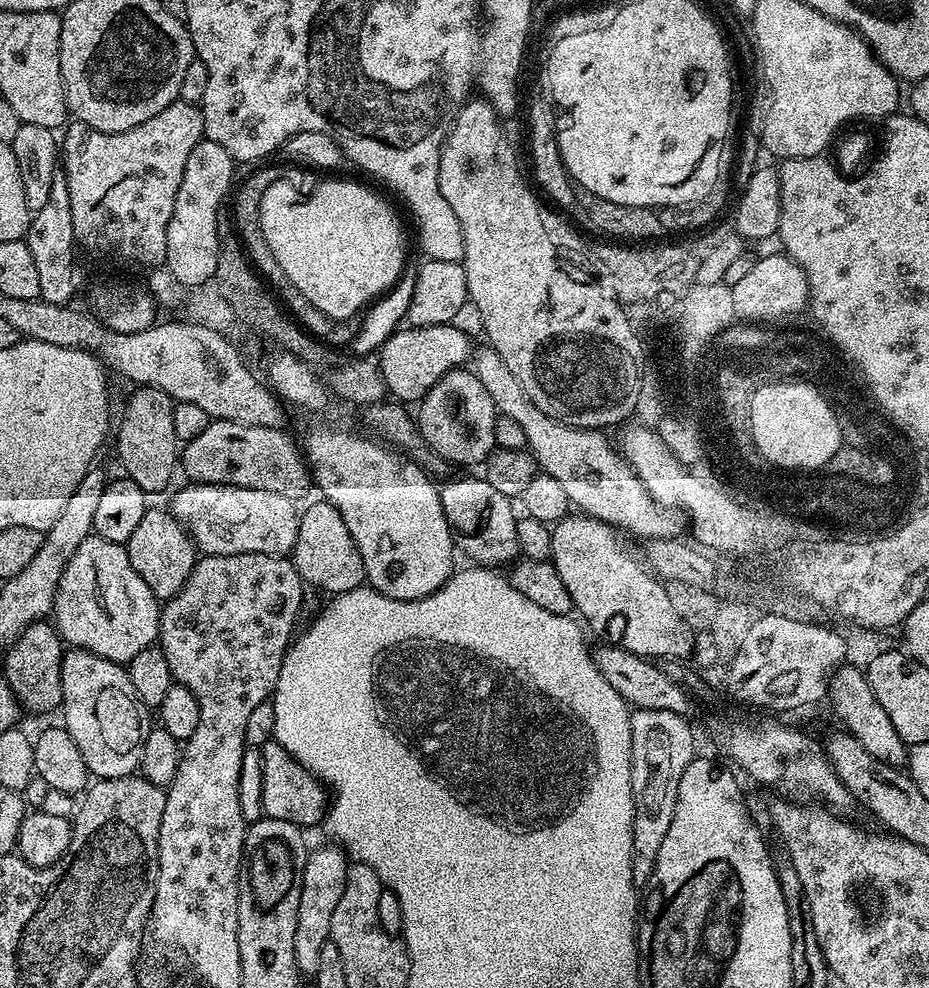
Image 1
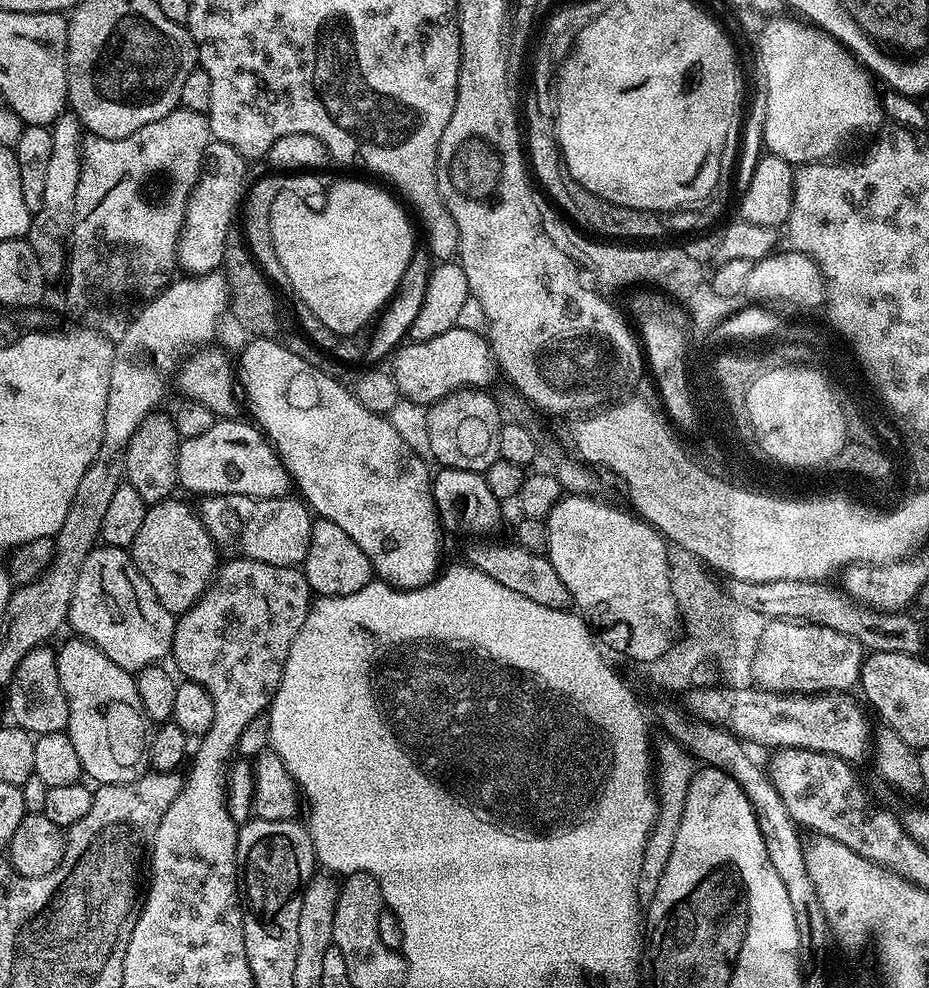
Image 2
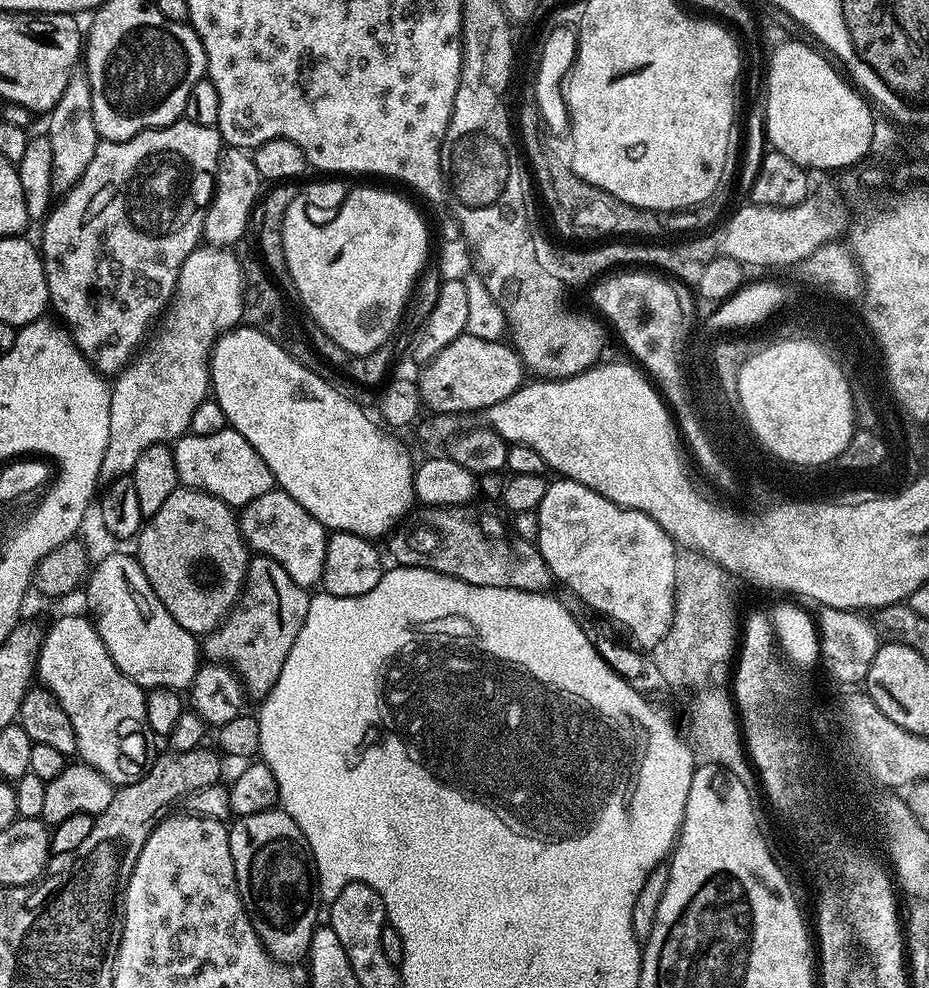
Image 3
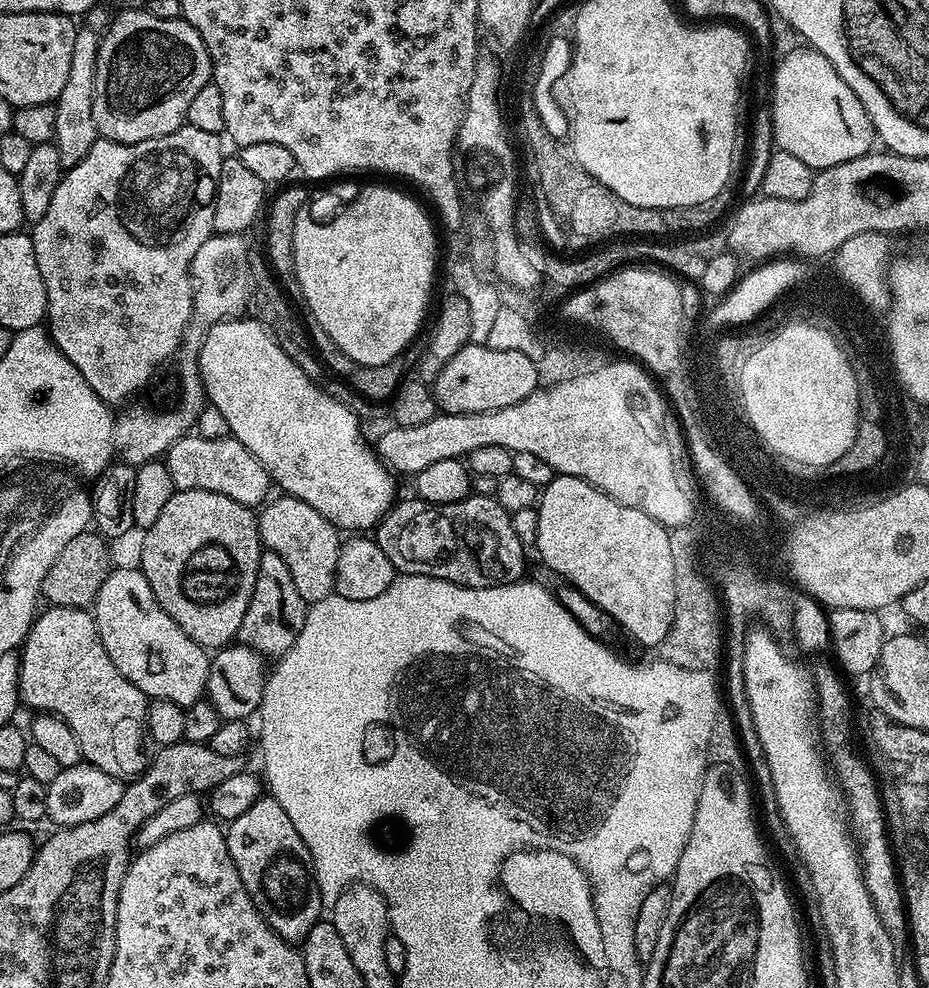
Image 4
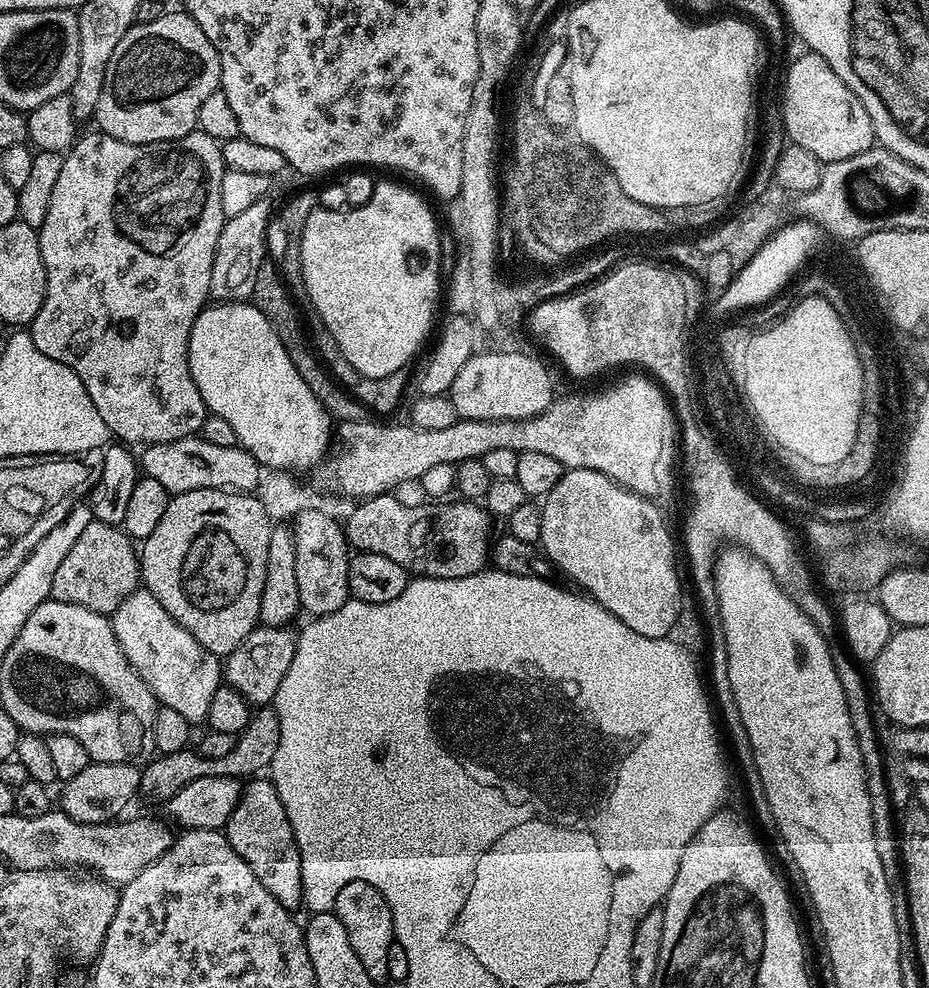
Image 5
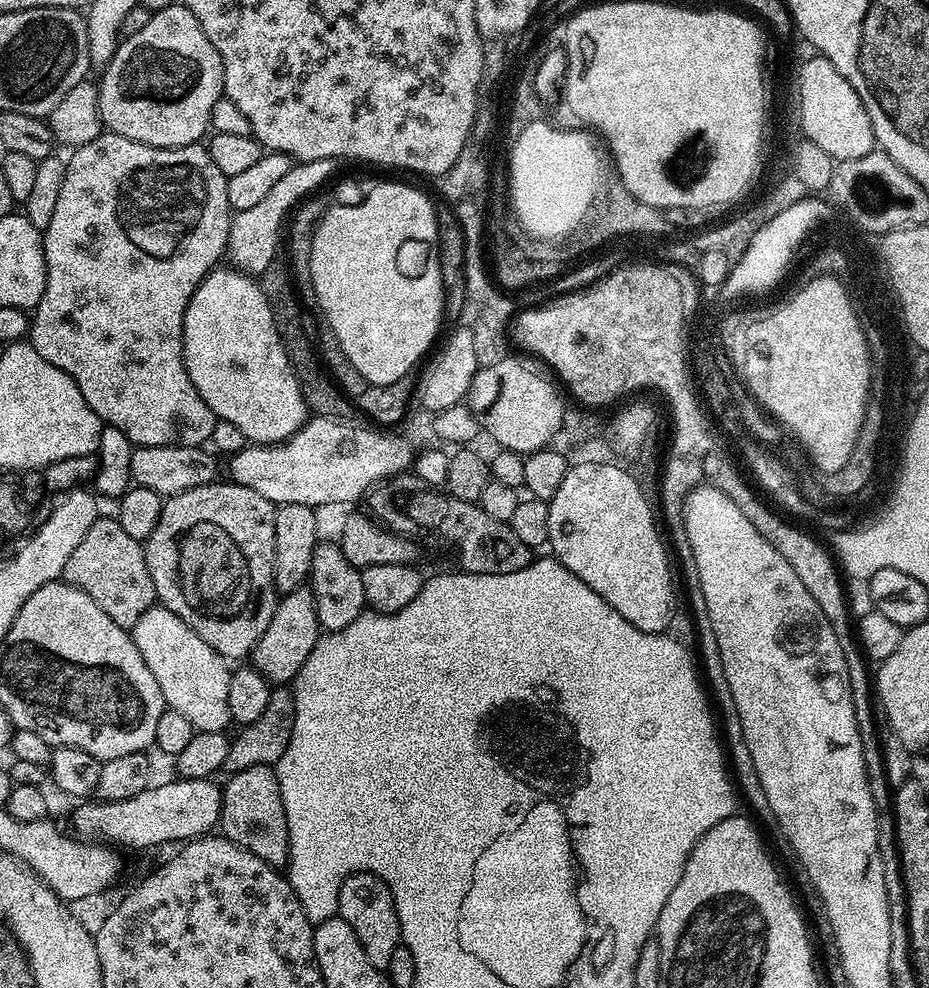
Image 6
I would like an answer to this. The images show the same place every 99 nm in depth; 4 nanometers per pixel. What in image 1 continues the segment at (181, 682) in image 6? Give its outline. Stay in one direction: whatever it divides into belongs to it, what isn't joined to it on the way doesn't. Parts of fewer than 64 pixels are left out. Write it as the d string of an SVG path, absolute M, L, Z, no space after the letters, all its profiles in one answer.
M90 535L66 564L58 582L54 627L65 645L81 648L127 665L134 654L153 647L160 638L161 601L130 566L127 547Z

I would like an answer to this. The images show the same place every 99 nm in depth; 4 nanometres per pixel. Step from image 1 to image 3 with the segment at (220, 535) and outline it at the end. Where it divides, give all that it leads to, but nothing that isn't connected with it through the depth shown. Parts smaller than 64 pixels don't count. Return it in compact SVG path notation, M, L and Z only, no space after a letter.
M273 490L262 494L238 512L238 525L244 542L253 553L270 558L306 590L320 584L329 533L290 494Z

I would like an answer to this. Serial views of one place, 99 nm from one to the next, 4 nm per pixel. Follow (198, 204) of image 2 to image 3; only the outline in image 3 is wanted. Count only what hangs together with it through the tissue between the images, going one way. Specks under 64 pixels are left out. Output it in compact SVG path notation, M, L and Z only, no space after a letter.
M225 147L216 163L214 191L204 216L202 236L212 246L236 246L248 228L248 219L253 219L254 209L262 196L262 181L251 155L243 148Z

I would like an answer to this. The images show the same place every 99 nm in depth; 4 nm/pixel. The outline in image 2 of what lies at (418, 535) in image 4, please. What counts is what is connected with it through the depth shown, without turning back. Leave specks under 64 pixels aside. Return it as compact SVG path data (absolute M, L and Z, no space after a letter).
M476 538L468 548L467 563L473 568L482 570L482 574L490 574L494 582L514 590L514 594L522 594L522 598L530 598L530 602L538 602L538 606L547 608L567 609L572 604L570 590L566 590L562 578L558 578L558 570L548 560L547 555L530 554L530 550L522 550L522 546L515 542L503 544L492 538Z

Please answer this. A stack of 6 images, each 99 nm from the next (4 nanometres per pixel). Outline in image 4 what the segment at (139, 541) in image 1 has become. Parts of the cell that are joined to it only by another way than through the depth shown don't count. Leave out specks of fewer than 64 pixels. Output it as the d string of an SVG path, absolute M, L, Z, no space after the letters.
M181 488L173 494L170 502L166 502L154 526L143 533L138 567L146 582L150 582L154 598L158 598L162 610L166 610L166 614L170 614L170 618L174 618L174 622L178 622L178 626L182 626L182 630L186 630L186 634L205 650L219 650L231 645L239 633L246 606L250 606L262 551L256 518L257 513L249 505L234 502L234 498L226 498L226 494Z

